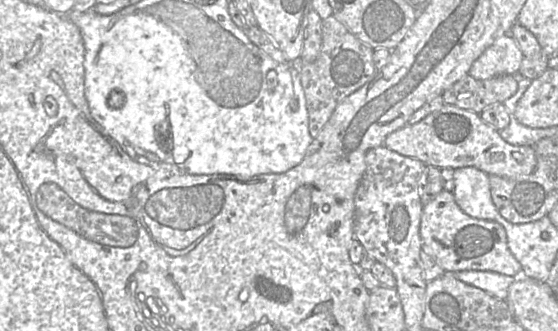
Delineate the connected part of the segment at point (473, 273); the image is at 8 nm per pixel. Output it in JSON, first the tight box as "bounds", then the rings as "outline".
{"bounds":[445,270,515,301],"outline":[[[464,270],[456,272],[445,272],[445,273],[450,273],[451,276],[453,276],[455,279],[464,282],[466,284],[469,284],[471,286],[480,288],[486,291],[487,293],[491,294],[492,296],[505,301],[508,294],[508,288],[515,281],[514,276],[507,276],[492,271]]]}

